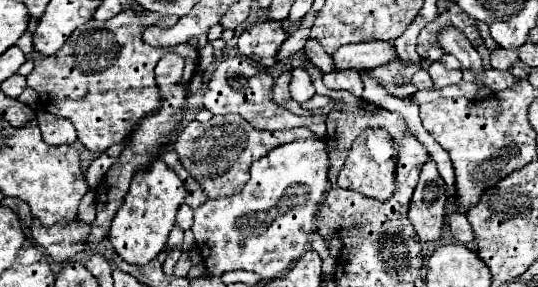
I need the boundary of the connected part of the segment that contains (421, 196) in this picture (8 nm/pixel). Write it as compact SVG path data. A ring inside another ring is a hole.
M428 161L427 167L423 167L421 173L423 173L423 179L420 179L419 185L415 187L415 201L411 201L409 219L415 225L415 233L417 233L419 241L425 243L425 241L435 241L441 237L443 219L445 219L445 205L447 205L447 189L445 189L445 181L437 173L434 161Z

